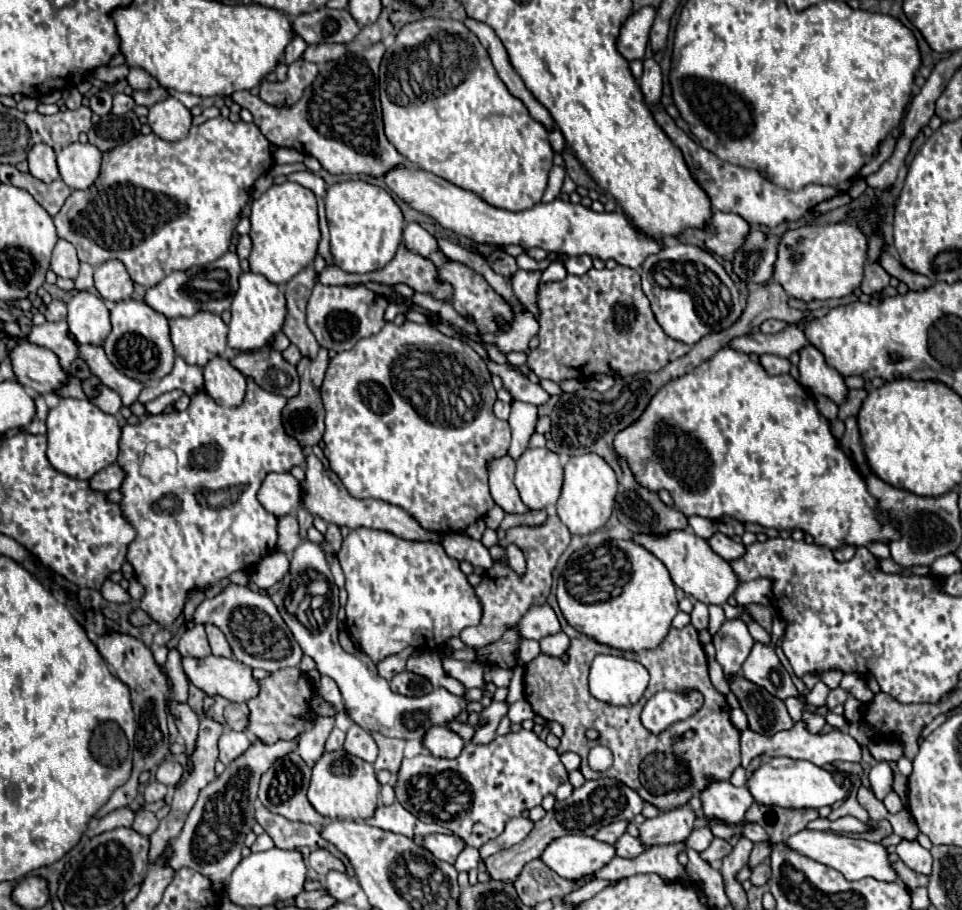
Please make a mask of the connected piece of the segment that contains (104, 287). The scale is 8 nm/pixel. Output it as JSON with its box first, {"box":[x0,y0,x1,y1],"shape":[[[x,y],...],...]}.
{"box":[95,260,133,302],"shape":[[[107,260],[95,268],[95,288],[99,290],[101,298],[121,302],[131,298],[133,280],[119,260]]]}

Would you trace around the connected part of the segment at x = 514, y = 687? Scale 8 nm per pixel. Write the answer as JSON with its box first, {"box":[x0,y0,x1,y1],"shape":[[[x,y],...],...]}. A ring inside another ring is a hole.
{"box":[505,666,525,704],"shape":[[[520,666],[513,668],[513,676],[509,685],[508,696],[505,700],[508,704],[524,698],[525,669]]]}

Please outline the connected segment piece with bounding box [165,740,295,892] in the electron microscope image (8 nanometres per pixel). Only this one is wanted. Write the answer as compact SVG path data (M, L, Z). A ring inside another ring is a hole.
M255 740L249 752L245 752L245 756L233 760L233 764L229 764L225 772L217 776L217 780L213 780L213 784L203 788L201 796L197 798L193 810L187 816L181 836L177 836L177 840L173 840L171 844L171 854L165 860L165 866L171 866L173 870L193 868L199 874L209 876L213 880L213 890L219 892L229 880L235 866L241 862L241 848L247 832L251 830L255 812L253 800L257 796L261 774L271 768L273 760L289 754L293 746L295 740L273 746L257 744Z

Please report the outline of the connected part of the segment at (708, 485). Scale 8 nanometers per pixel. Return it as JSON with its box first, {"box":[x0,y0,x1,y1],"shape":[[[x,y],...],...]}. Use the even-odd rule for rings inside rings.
{"box":[615,346,897,550],"shape":[[[729,346],[723,348],[721,352],[717,352],[713,358],[705,360],[693,372],[687,372],[685,376],[665,384],[665,388],[661,388],[661,392],[657,392],[657,396],[653,396],[653,400],[649,402],[649,408],[645,408],[645,412],[637,420],[637,424],[633,424],[633,426],[625,428],[625,432],[617,434],[615,450],[619,456],[625,456],[629,460],[629,468],[633,472],[633,476],[637,476],[637,482],[645,484],[645,488],[649,488],[649,490],[661,490],[661,488],[669,490],[675,500],[675,508],[679,512],[683,512],[685,516],[697,514],[697,516],[705,516],[711,520],[719,520],[721,516],[731,516],[739,522],[761,524],[763,528],[777,528],[777,530],[801,528],[803,532],[807,532],[815,538],[815,544],[829,546],[831,550],[835,550],[843,544],[867,546],[873,540],[889,542],[889,540],[897,538],[897,530],[893,526],[877,524],[877,516],[875,516],[877,500],[873,500],[873,496],[869,496],[865,480],[861,480],[861,476],[857,476],[857,470],[853,468],[853,464],[849,464],[849,458],[841,452],[841,448],[837,448],[837,440],[833,438],[833,434],[829,430],[829,422],[827,422],[827,418],[823,418],[819,414],[813,396],[799,382],[795,382],[789,374],[769,376],[761,368],[761,364],[751,362],[751,358],[745,352],[739,352]]]}

